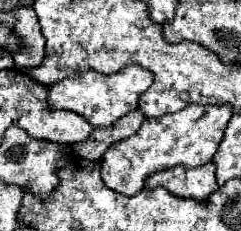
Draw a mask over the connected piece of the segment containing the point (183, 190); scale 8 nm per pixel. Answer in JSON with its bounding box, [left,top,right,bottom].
[146,162,218,202]

